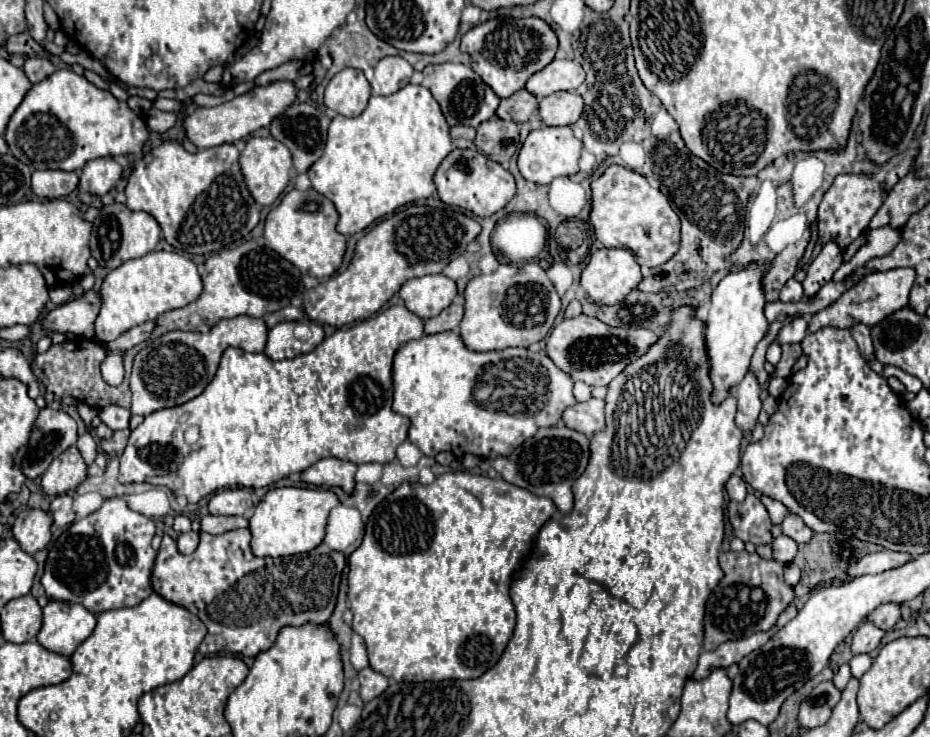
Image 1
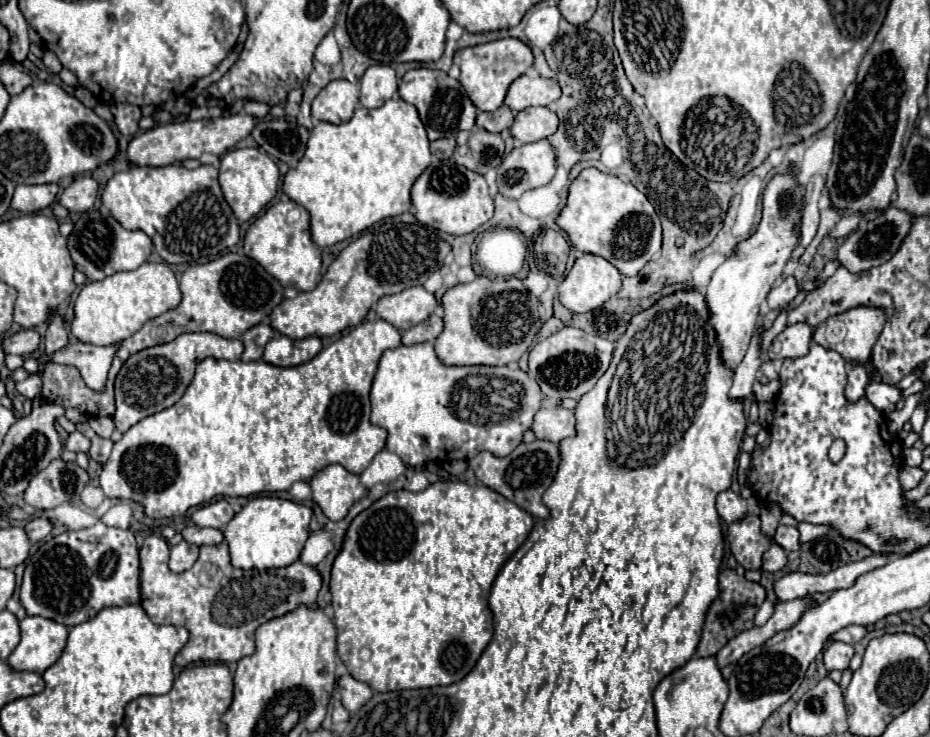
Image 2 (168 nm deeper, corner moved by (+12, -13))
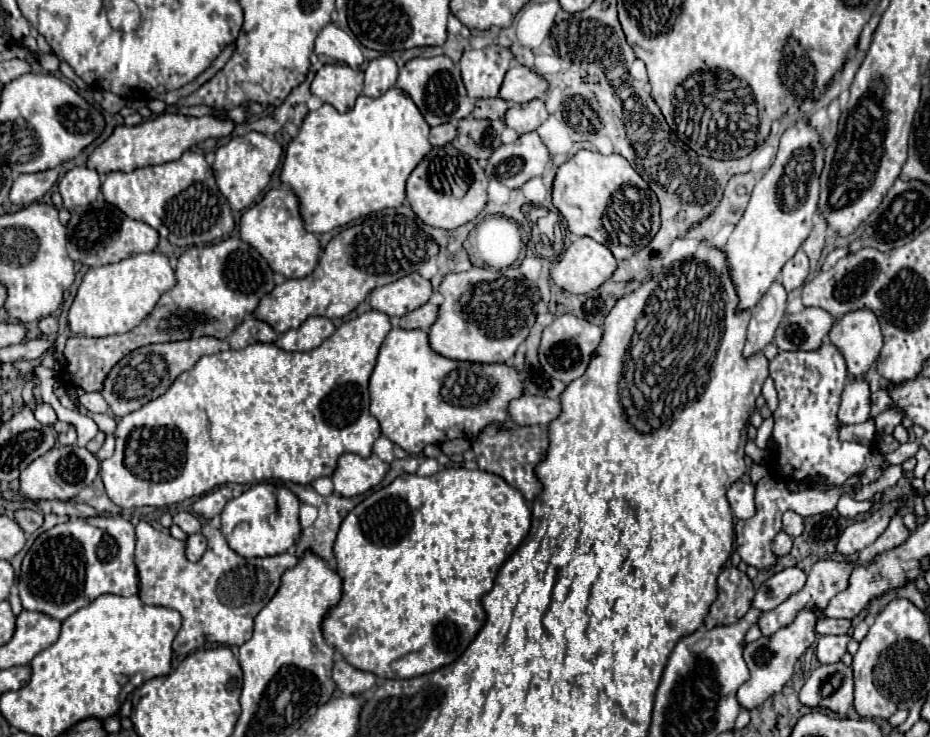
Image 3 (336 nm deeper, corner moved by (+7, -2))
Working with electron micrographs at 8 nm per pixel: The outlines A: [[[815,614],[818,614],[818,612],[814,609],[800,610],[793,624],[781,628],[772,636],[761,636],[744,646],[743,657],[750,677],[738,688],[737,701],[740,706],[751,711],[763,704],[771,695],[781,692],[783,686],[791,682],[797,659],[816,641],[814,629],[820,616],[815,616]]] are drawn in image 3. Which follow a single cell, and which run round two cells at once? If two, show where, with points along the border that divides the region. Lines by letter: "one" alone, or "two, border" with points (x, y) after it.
A: one

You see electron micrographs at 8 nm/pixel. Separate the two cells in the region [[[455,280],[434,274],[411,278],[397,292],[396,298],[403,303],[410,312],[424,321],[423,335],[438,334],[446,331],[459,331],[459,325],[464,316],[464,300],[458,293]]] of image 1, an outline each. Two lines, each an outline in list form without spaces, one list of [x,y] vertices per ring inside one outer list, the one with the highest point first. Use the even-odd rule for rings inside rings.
[[[442,273],[411,278],[401,286],[396,298],[410,312],[426,321],[440,314],[440,311],[448,308],[453,302],[458,293],[454,281]]]
[[[457,294],[450,306],[440,311],[440,314],[424,321],[423,335],[438,334],[446,331],[459,331],[459,325],[464,316],[464,300]]]

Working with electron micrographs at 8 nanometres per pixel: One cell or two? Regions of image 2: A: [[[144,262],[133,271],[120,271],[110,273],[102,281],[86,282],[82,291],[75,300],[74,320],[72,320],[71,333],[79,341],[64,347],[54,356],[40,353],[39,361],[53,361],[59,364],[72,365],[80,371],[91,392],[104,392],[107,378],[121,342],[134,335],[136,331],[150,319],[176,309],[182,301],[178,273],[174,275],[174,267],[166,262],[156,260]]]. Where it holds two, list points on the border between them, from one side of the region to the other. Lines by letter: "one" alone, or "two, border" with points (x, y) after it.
A: two, border (79, 341), (96, 345), (120, 344)

